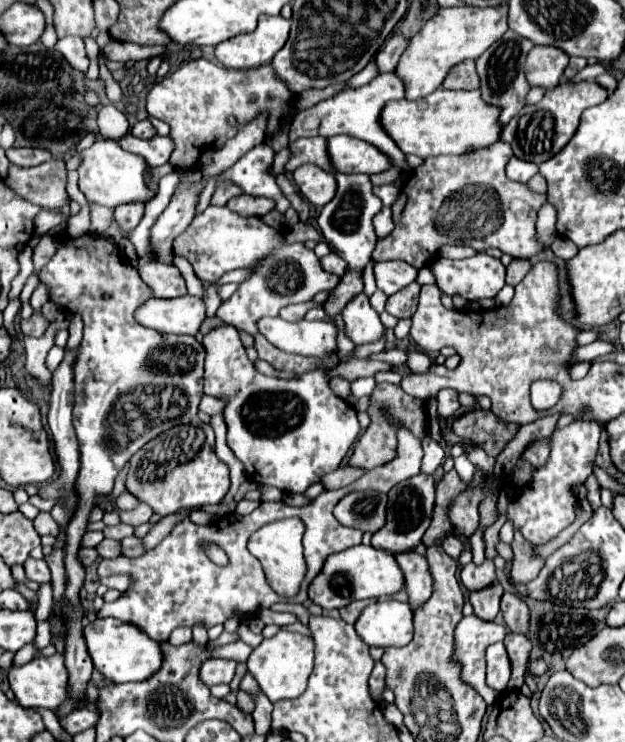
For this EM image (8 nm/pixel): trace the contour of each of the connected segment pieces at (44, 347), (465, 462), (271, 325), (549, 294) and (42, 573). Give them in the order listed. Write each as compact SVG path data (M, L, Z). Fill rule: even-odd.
M64 312L48 326L44 336L40 338L24 338L24 348L26 348L26 370L38 378L42 384L48 384L52 374L44 366L48 350L54 346L54 336L58 330L66 330L70 326L70 316L64 316Z
M463 453L454 458L454 469L466 484L469 484L472 481L475 466L468 460L466 454Z
M280 316L260 318L258 331L274 346L286 352L296 352L302 356L324 356L336 350L336 330L328 322L286 322Z
M536 262L528 276L516 286L516 294L508 306L490 310L448 310L442 306L434 286L422 286L418 310L412 316L410 338L418 348L430 352L452 346L462 362L456 370L432 364L424 374L402 376L402 390L416 398L432 400L440 388L454 388L466 394L486 394L492 400L492 412L504 422L530 424L550 414L570 414L570 368L576 362L576 336L580 328L572 326L558 310L558 266L554 262ZM534 380L556 380L564 386L564 394L550 410L534 410L530 404L530 384Z
M28 558L24 564L24 570L26 570L26 578L32 582L38 582L38 584L50 582L50 568L48 568L46 560Z

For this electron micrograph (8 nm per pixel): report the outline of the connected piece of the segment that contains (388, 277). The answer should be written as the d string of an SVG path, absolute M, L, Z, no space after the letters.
M376 262L374 264L374 274L376 274L376 284L378 288L390 296L394 292L398 292L400 288L412 284L418 276L418 270L410 264L404 262Z

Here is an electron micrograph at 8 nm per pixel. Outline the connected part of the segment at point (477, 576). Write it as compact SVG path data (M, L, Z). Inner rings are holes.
M486 560L482 566L474 566L472 562L468 566L464 566L460 570L460 578L462 584L470 590L470 592L478 592L484 590L488 586L492 586L496 582L496 572L494 572L494 564L490 560Z

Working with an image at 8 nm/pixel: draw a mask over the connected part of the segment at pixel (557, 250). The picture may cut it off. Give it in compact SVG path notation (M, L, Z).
M557 237L551 244L553 253L564 260L573 258L579 251L578 247L567 238Z

